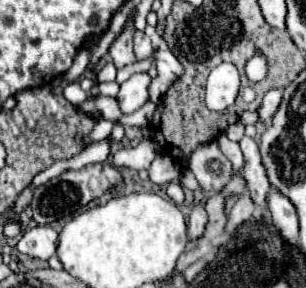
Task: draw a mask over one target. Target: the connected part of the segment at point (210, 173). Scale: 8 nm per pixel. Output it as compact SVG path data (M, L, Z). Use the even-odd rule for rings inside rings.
M215 143L199 145L189 153L185 167L195 175L203 191L217 191L231 179L231 163Z

